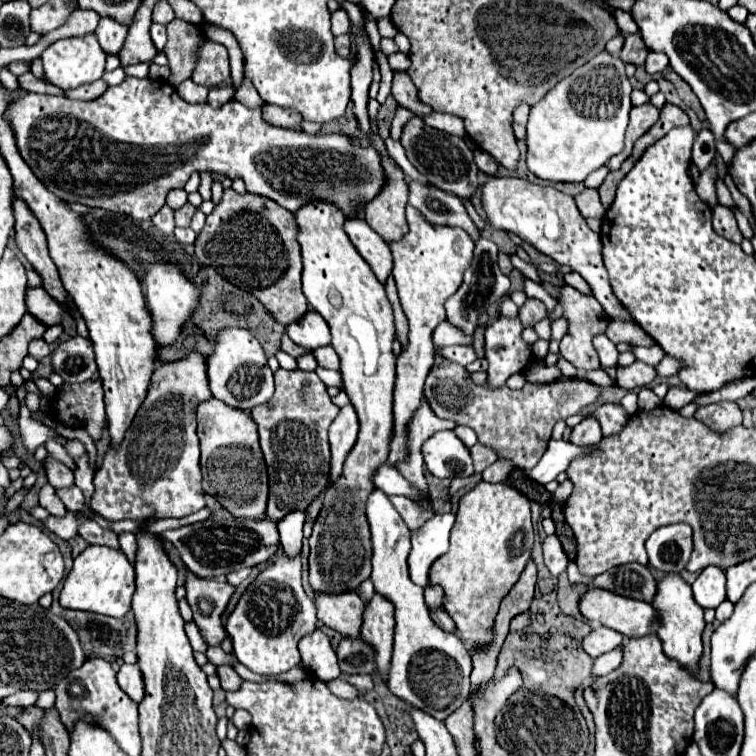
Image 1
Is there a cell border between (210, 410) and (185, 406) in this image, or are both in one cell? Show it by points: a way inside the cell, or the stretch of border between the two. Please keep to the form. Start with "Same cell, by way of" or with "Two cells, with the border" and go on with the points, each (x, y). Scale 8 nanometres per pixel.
Two cells, with the border (204, 490), (202, 488), (202, 473), (200, 468), (200, 441), (196, 432), (197, 407), (201, 403), (209, 401), (209, 399), (212, 399), (213, 397)

